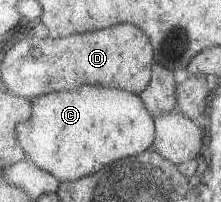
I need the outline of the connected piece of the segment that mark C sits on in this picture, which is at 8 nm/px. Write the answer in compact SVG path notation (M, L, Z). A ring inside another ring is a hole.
M83 85L77 90L61 91L38 96L34 102L31 120L18 128L20 139L33 159L43 170L52 172L61 182L76 181L95 174L101 167L118 160L137 156L153 147L156 128L153 116L140 95L105 85Z

